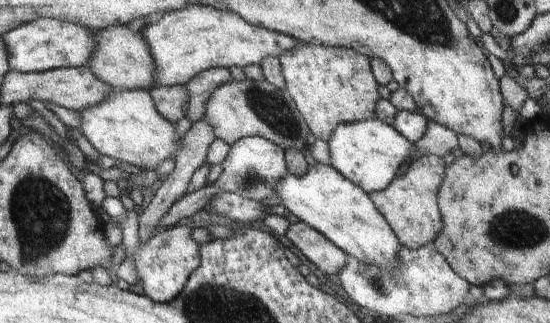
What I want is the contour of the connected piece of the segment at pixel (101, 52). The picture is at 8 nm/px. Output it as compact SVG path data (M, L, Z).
M127 24L94 31L96 51L88 61L88 68L113 90L147 90L156 85L156 65L148 43L140 32L133 32Z

